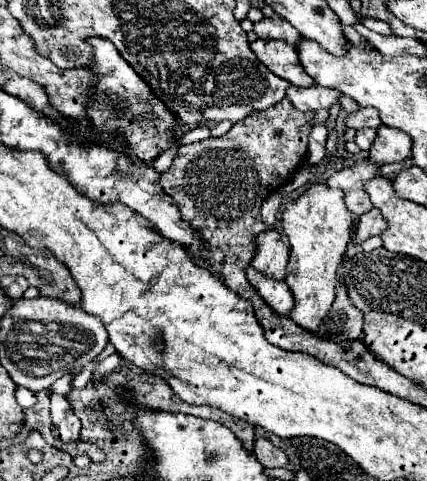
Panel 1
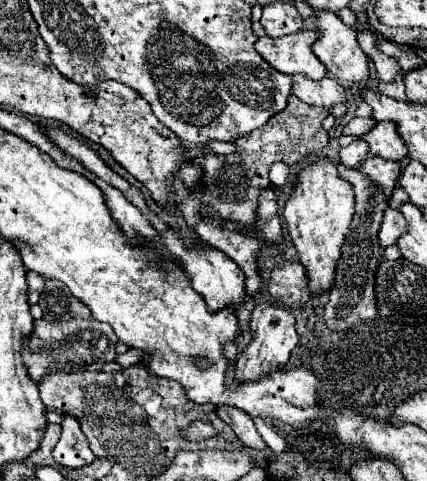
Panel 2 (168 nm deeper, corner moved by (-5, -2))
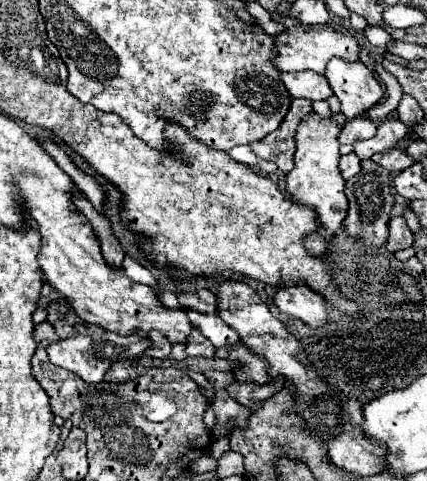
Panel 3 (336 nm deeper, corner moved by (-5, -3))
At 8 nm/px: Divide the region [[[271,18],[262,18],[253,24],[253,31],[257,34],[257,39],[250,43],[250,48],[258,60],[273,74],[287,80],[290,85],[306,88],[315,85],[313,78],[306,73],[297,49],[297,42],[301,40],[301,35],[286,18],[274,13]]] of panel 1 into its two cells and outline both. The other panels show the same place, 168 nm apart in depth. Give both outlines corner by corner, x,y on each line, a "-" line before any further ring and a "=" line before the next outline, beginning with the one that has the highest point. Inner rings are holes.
274,13
271,18
262,18
259,22
253,24
253,31
257,34
257,39
283,40
288,44
297,45
301,40
301,35
286,18
=
256,39
250,43
250,48
270,72
284,78
290,85
302,88
315,85
300,61
297,45
283,40

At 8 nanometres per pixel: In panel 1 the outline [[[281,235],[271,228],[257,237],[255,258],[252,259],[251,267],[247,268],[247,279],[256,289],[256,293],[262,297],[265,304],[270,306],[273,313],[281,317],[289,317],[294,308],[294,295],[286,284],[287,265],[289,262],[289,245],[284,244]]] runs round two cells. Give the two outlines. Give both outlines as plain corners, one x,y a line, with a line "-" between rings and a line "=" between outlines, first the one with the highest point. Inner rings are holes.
271,228
257,237
256,254
252,259
251,267
267,278
285,281
290,249
280,236
=
254,267
247,268
247,279
262,297
265,304
270,306
273,313
281,317
289,317
294,308
294,295
285,281
276,281
257,272

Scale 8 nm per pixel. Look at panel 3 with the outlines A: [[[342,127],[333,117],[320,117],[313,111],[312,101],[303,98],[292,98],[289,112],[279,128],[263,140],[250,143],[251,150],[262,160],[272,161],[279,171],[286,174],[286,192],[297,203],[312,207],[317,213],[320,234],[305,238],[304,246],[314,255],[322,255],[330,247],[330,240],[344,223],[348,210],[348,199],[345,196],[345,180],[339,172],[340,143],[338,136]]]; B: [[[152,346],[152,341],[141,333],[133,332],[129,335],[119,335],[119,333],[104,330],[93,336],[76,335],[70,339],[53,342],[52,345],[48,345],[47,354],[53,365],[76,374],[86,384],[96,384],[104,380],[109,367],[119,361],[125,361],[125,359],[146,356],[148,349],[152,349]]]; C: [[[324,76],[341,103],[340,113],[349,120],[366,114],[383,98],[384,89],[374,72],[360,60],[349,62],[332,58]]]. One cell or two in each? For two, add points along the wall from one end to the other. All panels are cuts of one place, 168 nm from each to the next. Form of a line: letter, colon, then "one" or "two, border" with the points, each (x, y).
A: two, border (312, 110), (296, 128), (293, 137), (293, 166), (286, 174)
B: one
C: one

